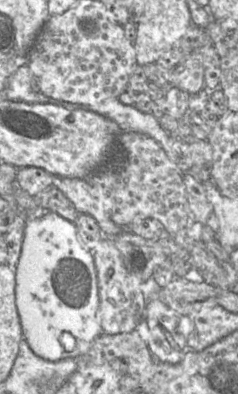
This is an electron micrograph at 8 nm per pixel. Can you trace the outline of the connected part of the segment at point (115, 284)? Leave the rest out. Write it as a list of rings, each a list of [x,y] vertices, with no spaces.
[[[111,238],[99,241],[93,250],[99,287],[99,323],[102,333],[120,334],[139,327],[147,303],[146,283],[130,274],[122,263],[122,255]]]

